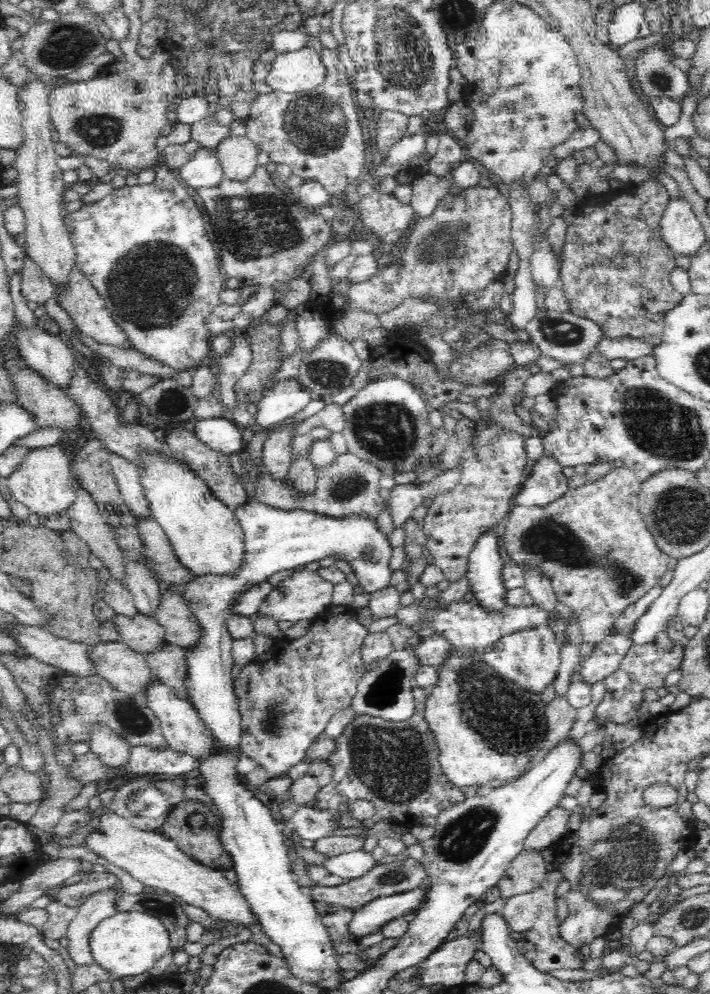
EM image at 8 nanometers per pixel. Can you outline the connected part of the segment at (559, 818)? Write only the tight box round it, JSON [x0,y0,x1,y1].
[523,806,572,852]

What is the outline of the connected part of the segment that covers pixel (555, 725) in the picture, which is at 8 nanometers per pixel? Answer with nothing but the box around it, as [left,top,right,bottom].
[524,697,578,775]

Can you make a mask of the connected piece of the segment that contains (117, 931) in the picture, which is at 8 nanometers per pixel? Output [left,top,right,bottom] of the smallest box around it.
[89,912,170,978]

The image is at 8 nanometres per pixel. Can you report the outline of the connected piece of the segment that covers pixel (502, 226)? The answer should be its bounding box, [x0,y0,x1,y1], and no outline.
[344,182,513,316]

